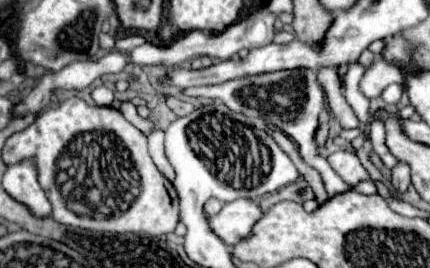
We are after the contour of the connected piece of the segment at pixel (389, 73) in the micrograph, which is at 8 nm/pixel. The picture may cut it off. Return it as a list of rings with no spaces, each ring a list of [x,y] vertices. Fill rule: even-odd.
[[[378,58],[374,60],[374,64],[366,70],[364,78],[360,80],[360,90],[366,98],[378,98],[382,94],[382,90],[388,84],[400,84],[402,82],[402,72],[396,64],[388,64],[386,60]]]

